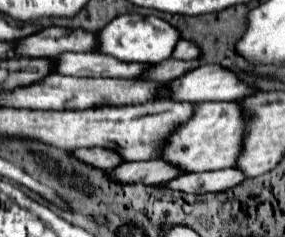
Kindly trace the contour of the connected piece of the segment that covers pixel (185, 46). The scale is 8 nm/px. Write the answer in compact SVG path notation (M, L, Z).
M180 40L176 44L176 50L174 50L174 58L178 60L194 60L200 56L200 48L196 48L194 42L188 42L188 40Z

